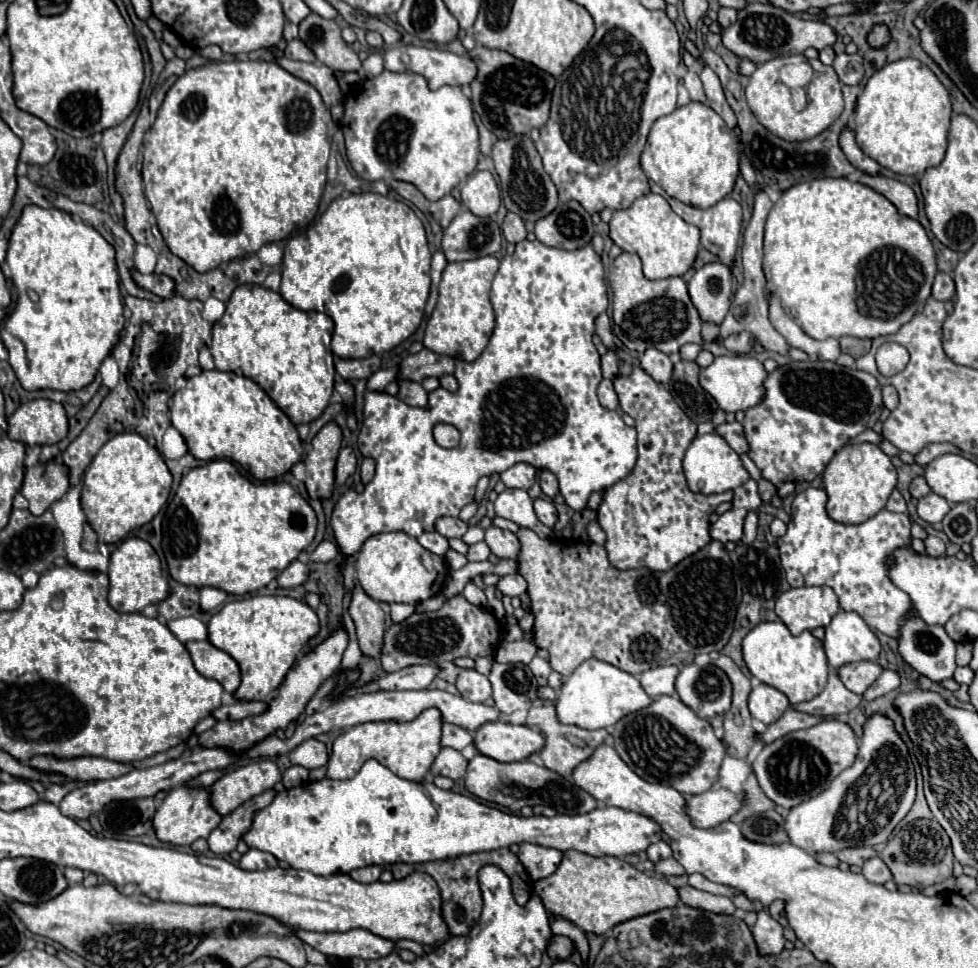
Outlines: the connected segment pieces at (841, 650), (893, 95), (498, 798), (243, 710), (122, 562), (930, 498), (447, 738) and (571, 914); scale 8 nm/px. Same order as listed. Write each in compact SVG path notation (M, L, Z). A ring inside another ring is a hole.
M839 610L825 628L823 646L827 662L833 668L861 660L877 660L881 650L875 632L861 620L861 616L845 610Z
M907 58L907 60L897 60L895 64L887 64L869 78L861 96L857 98L855 136L859 148L879 166L895 174L915 176L915 174L923 174L931 166L941 164L947 150L949 120L951 120L951 100L945 86L925 64L921 64L915 58Z
M477 754L467 766L465 788L471 794L479 796L481 800L499 804L511 812L519 812L523 806L533 806L533 804L553 806L559 814L583 814L583 812L591 812L597 808L597 800L593 796L589 796L575 784L567 782L567 778L559 776L557 772L547 770L543 766L535 766L529 760L503 764L483 754Z
M235 702L231 706L219 706L211 716L215 720L241 720L247 716L261 714L265 710L265 702Z
M125 538L111 554L109 562L109 604L117 612L143 612L149 604L159 604L169 594L167 578L161 570L161 560L149 542L141 538Z
M927 494L917 502L917 514L929 524L937 524L943 520L943 516L951 510L949 502L937 494Z
M443 724L443 736L441 736L441 746L449 746L455 750L463 750L467 744L473 742L471 732L455 726L455 724Z
M575 850L563 854L559 868L551 876L535 882L535 894L541 898L549 914L571 920L587 934L605 934L615 924L663 908L673 908L679 900L677 890L671 884L639 872L621 858L595 858Z

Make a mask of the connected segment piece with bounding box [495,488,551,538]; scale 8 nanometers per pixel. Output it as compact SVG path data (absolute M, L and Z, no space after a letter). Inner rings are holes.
M505 490L495 500L495 514L501 518L507 518L519 526L531 528L537 536L549 538L551 528L543 526L533 510L533 500L525 490Z

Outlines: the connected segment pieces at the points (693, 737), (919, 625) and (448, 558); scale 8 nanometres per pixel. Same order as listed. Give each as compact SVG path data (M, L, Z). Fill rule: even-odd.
M659 696L647 708L619 720L611 732L611 742L637 776L655 784L667 784L685 796L705 792L717 782L717 772L727 752L709 722L673 696Z
M917 614L907 616L905 624L901 624L899 628L899 654L901 658L919 674L927 676L929 680L945 680L951 678L957 664L955 664L955 648L957 644L947 636L943 626L931 626L931 624L923 624L923 618Z
M449 550L445 554L445 562L447 562L449 568L463 568L467 564L467 558L463 554L457 554L455 550Z

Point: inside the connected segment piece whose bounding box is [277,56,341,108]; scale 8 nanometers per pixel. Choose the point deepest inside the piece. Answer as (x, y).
(318, 75)

